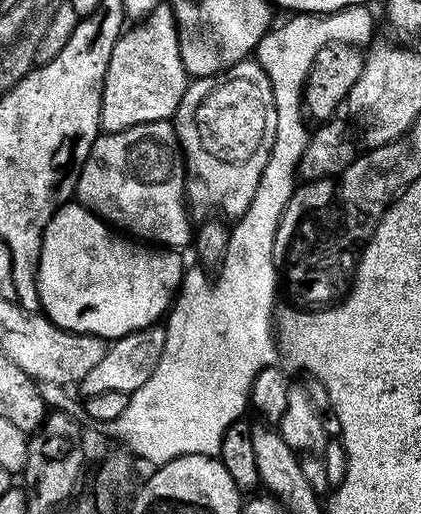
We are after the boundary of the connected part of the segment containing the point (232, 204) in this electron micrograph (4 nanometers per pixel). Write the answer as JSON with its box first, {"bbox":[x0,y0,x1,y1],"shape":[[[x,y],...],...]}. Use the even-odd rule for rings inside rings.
{"bbox":[173,59,277,219],"shape":[[[255,59],[239,61],[208,77],[194,78],[193,85],[200,89],[199,97],[195,97],[194,88],[188,87],[173,118],[188,175],[185,196],[190,208],[194,212],[196,209],[200,215],[211,215],[218,211],[224,218],[238,219],[249,207],[249,203],[253,203],[257,183],[261,183],[261,171],[265,171],[265,163],[271,154],[277,119],[267,115],[263,125],[242,125],[239,121],[231,121],[228,125],[211,125],[207,116],[211,113],[215,97],[219,100],[215,109],[223,113],[227,105],[239,105],[249,100],[251,93],[261,93],[265,99],[270,99],[273,87],[267,72]]]}

